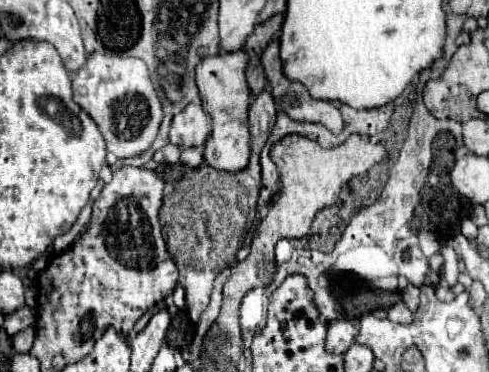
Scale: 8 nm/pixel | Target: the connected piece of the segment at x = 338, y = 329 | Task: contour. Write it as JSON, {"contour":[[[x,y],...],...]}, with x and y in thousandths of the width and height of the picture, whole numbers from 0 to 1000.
{"contour":[[[695,855],[675,866],[671,876],[671,909],[667,909],[667,941],[679,952],[699,952],[708,946],[720,919],[728,914],[732,898],[732,871],[712,855]]]}

